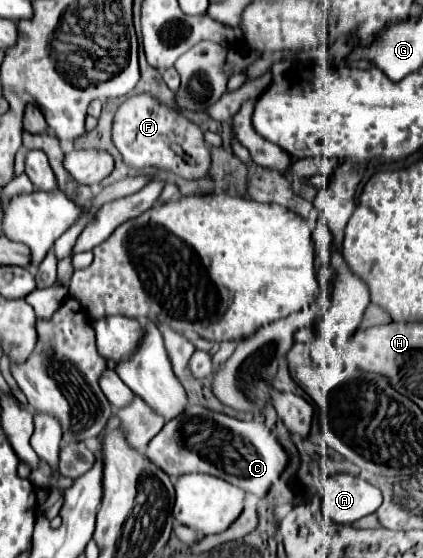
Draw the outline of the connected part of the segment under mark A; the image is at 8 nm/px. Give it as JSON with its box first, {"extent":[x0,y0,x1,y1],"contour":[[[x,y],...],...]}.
{"extent":[321,473,383,525],"contour":[[[347,473],[325,477],[321,481],[321,497],[325,515],[343,525],[375,513],[383,501],[377,487]]]}

